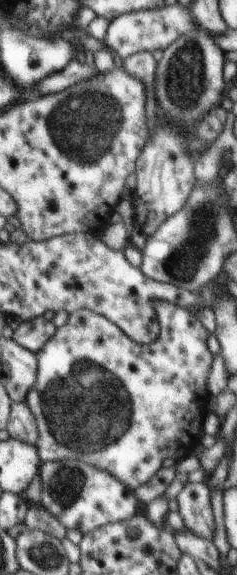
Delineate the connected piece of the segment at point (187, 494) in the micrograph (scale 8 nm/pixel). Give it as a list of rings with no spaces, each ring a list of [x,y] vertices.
[[[187,483],[176,500],[185,527],[199,538],[213,541],[215,522],[207,483]]]

